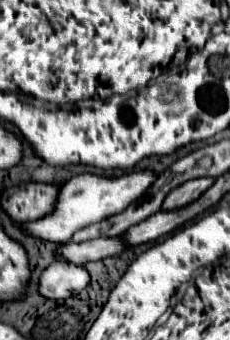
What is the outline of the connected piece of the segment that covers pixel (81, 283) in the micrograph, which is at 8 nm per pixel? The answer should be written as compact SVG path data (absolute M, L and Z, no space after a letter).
M53 261L39 277L39 293L47 299L65 299L79 293L89 283L89 273L65 261Z

